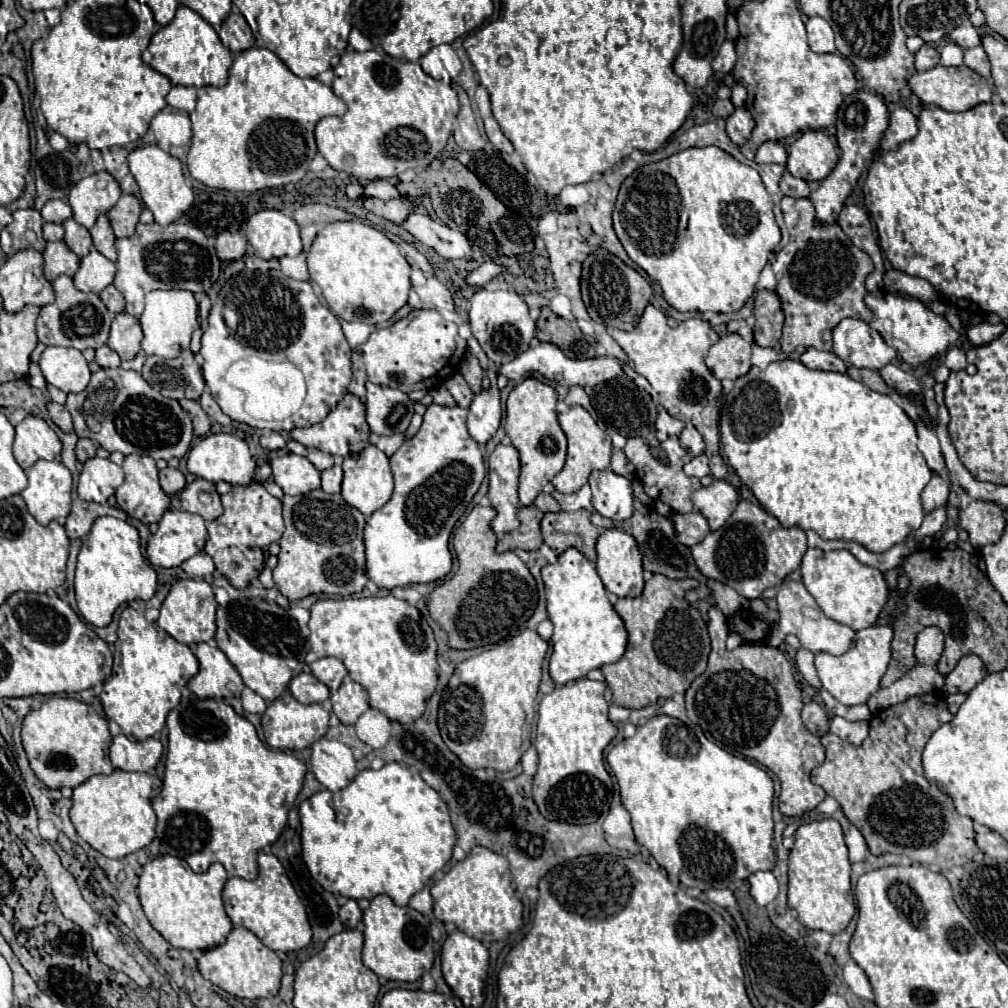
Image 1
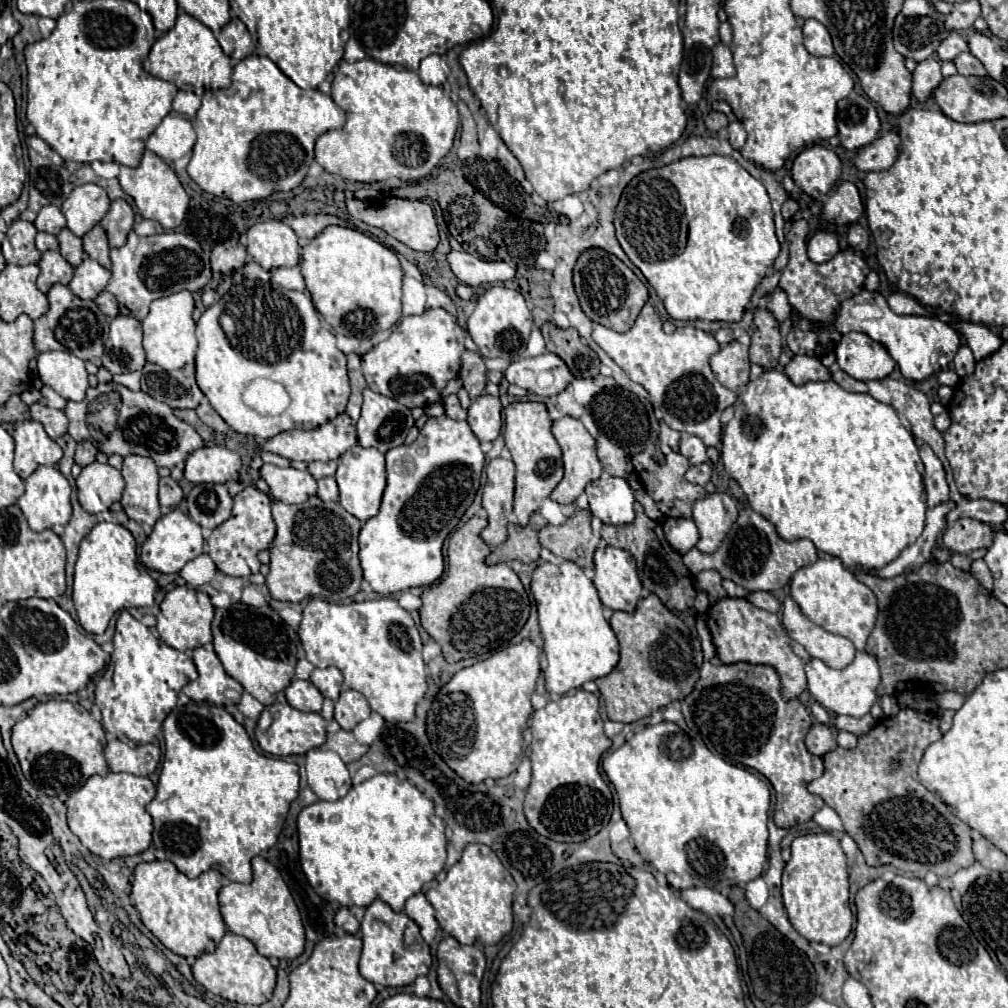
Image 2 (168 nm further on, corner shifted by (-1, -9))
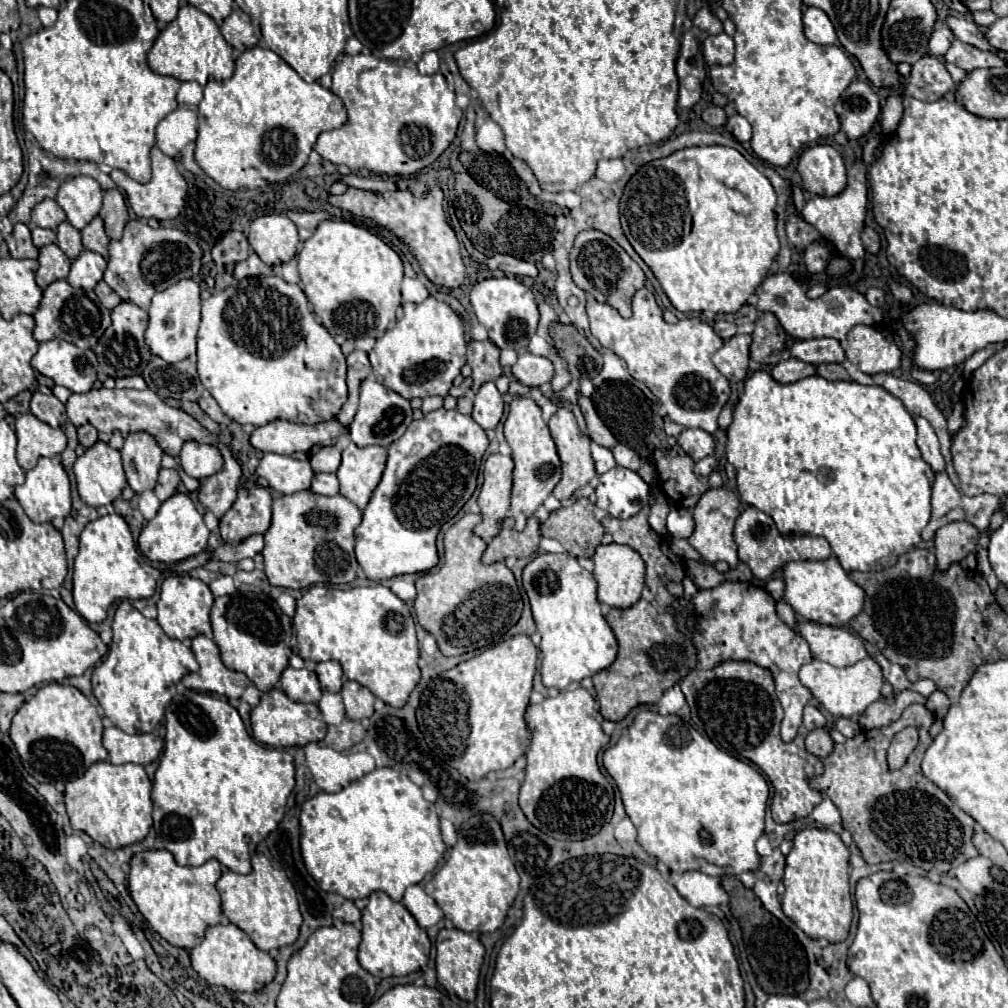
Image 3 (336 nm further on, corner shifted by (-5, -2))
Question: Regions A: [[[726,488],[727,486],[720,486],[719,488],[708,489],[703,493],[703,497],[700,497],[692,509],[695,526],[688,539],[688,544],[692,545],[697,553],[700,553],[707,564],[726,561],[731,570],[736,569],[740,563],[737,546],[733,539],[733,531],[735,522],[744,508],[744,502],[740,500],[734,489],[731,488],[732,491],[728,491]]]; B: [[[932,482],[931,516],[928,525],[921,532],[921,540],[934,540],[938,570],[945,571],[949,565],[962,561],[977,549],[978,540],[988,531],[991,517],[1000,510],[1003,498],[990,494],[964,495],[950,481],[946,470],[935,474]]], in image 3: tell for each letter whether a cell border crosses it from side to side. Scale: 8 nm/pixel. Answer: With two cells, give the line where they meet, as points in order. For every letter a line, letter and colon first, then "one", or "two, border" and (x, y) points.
A: one
B: two, border (983, 533), (967, 520), (953, 520), (944, 524), (933, 535), (933, 538)

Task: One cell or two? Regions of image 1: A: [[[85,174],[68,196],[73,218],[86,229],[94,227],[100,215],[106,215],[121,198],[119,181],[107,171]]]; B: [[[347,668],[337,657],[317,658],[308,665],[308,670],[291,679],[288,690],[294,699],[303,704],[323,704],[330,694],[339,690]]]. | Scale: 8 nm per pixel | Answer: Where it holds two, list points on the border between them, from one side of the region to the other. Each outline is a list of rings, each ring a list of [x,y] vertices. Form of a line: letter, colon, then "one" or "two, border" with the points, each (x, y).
A: one
B: two, border (307, 670), (318, 678), (331, 692)

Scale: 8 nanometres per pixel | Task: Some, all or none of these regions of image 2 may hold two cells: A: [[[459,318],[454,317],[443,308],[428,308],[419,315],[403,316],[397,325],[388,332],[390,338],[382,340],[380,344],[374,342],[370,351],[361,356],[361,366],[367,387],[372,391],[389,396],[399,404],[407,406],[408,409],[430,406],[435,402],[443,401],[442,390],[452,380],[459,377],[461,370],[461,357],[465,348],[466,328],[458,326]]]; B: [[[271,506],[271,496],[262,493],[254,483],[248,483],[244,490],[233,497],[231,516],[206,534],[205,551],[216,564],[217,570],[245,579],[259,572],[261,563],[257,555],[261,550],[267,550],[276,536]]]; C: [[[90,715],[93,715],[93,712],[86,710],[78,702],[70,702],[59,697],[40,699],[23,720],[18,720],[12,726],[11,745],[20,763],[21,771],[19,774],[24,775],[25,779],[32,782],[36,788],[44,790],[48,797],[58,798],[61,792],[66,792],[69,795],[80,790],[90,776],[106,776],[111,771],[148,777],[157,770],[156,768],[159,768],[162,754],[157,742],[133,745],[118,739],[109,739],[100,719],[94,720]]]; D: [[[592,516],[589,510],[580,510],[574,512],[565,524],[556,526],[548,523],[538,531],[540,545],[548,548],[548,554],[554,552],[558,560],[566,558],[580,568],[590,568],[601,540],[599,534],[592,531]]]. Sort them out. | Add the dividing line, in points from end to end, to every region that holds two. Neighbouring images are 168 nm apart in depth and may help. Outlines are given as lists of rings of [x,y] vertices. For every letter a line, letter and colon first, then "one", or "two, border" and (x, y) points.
A: one
B: one
C: two, border (108, 738), (103, 747), (103, 754), (107, 767), (110, 770)
D: one

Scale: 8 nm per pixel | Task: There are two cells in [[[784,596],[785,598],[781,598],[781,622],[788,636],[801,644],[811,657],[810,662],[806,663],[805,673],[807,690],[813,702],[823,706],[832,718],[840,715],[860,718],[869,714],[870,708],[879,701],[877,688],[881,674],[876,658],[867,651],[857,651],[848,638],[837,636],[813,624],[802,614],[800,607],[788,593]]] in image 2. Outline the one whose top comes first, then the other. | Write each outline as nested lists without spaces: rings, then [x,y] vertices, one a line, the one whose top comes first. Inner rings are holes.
[[[788,593],[784,596],[781,598],[780,617],[788,636],[801,644],[811,658],[822,660],[834,670],[849,666],[857,652],[854,644],[844,636],[837,636],[813,624]]]
[[[857,651],[854,660],[842,670],[834,670],[826,666],[822,660],[811,658],[810,662],[806,663],[805,673],[807,690],[813,702],[823,706],[832,718],[840,715],[860,718],[869,714],[870,708],[879,701],[877,688],[880,685],[881,674],[878,661],[867,651]]]

